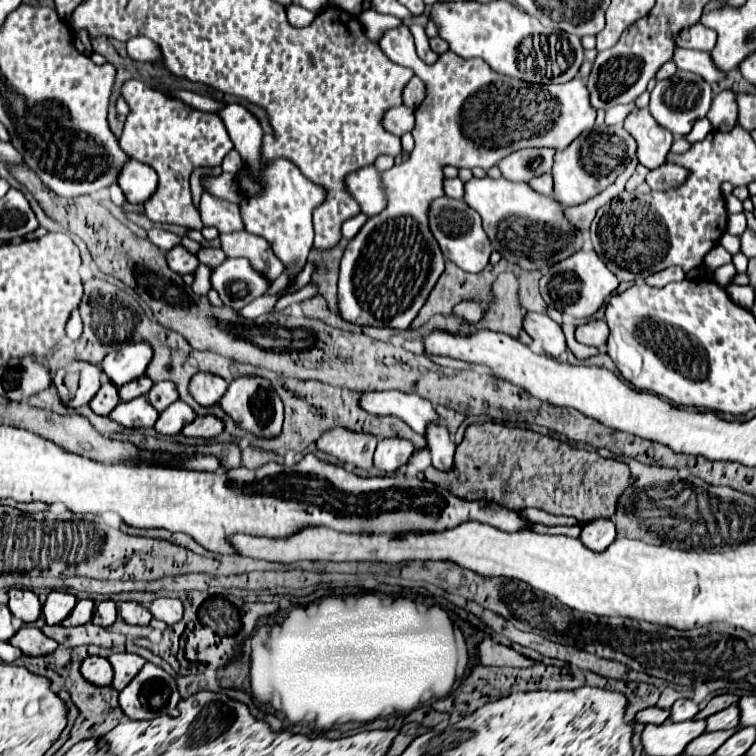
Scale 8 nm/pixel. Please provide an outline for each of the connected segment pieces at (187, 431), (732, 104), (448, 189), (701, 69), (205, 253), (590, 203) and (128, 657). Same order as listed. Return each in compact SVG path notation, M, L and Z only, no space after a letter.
M209 414L209 416L201 416L201 418L195 418L191 424L187 424L181 432L185 436L191 436L191 438L215 438L217 434L221 434L225 430L225 424L221 418Z
M723 90L715 96L711 112L707 114L713 130L731 130L737 126L737 100L731 90Z
M445 178L443 180L443 190L451 198L463 198L463 182L459 178Z
M677 48L673 62L687 72L693 72L701 78L705 78L707 82L721 82L727 78L727 74L723 70L719 70L715 66L715 62L711 60L709 52L699 52L699 50L685 50L685 48Z
M201 248L199 252L197 252L197 258L199 258L199 262L203 262L203 264L207 264L207 266L211 266L211 268L215 268L215 266L219 266L219 264L223 264L223 260L227 258L221 250L215 250L215 248Z
M611 186L609 190L597 194L595 198L587 200L587 202L583 202L583 204L565 208L565 214L563 214L563 216L567 216L567 220L571 222L573 228L577 228L577 230L581 230L581 232L587 232L587 230L589 230L589 224L591 224L593 218L595 218L595 212L597 212L603 204L607 204L613 196L617 196L617 194L619 194L619 190L615 192L613 186Z
M119 652L119 654L113 654L109 656L109 662L113 666L113 672L115 672L115 678L113 678L113 688L117 690L123 690L135 674L139 674L139 670L143 668L143 664L147 662L145 658L137 656L137 654L127 654L127 652Z

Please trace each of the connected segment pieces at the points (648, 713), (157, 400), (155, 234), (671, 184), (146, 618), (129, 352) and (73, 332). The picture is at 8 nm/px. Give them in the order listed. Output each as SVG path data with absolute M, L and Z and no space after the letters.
M651 706L651 708L639 710L639 712L635 714L635 720L641 722L641 724L663 724L663 720L667 720L667 716L669 716L669 710Z
M157 382L157 384L153 384L153 388L151 388L151 392L147 394L147 398L151 400L151 404L159 410L159 412L163 412L171 402L175 402L177 398L179 398L179 392L177 392L177 388L175 388L175 384L171 384L171 382Z
M153 228L153 230L149 230L149 240L157 246L157 248L161 248L161 250L171 250L173 246L177 246L179 242L181 242L181 236L177 236L177 234L171 234L171 232L167 232L167 230L161 230L161 228Z
M667 162L655 170L650 170L646 176L646 183L651 186L651 190L669 190L681 186L687 176L689 176L687 168Z
M121 602L121 604L119 604L119 616L121 616L127 624L141 624L141 626L149 624L151 618L153 618L151 612L149 612L145 606L137 604L137 602Z
M147 342L127 344L121 350L107 354L101 362L101 368L115 386L123 386L145 374L151 356L153 348Z
M73 310L73 314L69 316L65 330L67 330L67 334L69 334L71 340L75 340L81 334L81 318L79 318L79 312L77 310Z

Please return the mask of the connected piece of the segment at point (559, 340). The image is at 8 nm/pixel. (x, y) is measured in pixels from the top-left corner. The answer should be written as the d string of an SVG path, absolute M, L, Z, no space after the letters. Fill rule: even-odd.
M527 312L523 318L523 330L543 346L543 352L549 356L559 356L567 350L563 330L557 322L553 322L547 314Z

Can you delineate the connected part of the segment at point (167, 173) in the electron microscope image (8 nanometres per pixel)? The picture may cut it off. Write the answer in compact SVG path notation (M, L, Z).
M137 80L125 82L121 92L131 111L119 142L129 154L143 156L141 162L153 166L159 174L157 192L145 202L147 218L161 224L179 224L201 230L203 224L191 198L189 176L197 166L219 166L223 156L233 148L223 120L217 114L199 112L177 98L165 98L161 92L143 86Z

